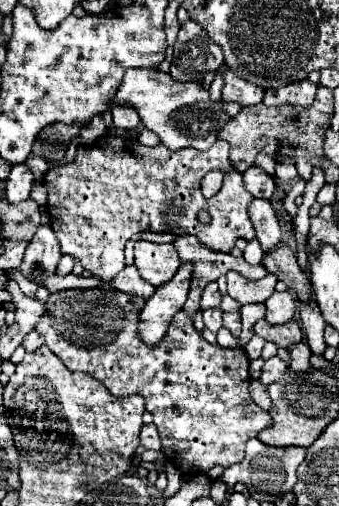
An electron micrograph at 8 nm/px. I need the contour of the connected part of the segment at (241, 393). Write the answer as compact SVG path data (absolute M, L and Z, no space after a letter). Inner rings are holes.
M69 289L51 293L45 303L45 313L35 329L45 337L47 347L65 363L71 371L83 371L99 379L113 395L143 395L145 409L153 413L153 423L159 435L165 437L163 451L169 455L169 463L181 473L193 475L209 471L211 467L231 467L245 457L245 443L251 437L271 425L269 413L257 407L249 395L249 357L243 347L223 349L209 345L193 327L193 321L183 311L175 314L168 330L157 347L143 347L137 339L137 315L145 299L127 295L121 291L99 291L93 289Z

